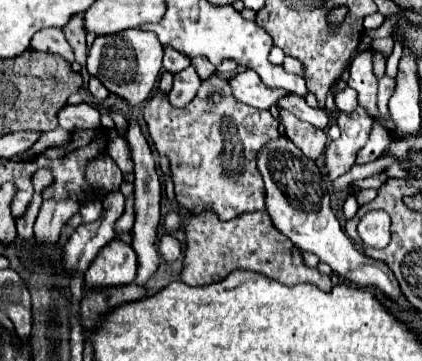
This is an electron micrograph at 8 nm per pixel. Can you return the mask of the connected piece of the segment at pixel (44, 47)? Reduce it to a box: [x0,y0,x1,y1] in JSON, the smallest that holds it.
[31,28,82,72]

